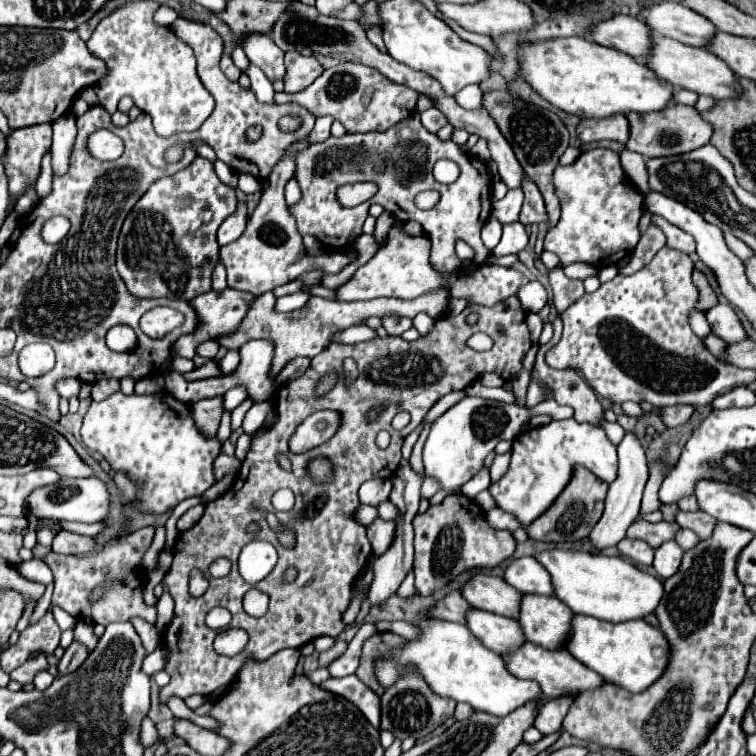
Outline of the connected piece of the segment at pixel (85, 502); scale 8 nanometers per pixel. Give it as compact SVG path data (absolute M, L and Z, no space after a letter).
M96 476L90 478L62 478L58 484L42 486L28 496L26 512L36 518L58 518L58 520L76 520L76 522L102 522L110 510L108 486Z

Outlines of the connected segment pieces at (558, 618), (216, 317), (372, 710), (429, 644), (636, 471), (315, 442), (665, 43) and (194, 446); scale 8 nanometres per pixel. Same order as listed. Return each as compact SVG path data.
M524 594L520 626L528 642L546 650L562 650L572 632L574 612L558 598Z
M226 288L222 292L214 292L210 290L208 294L200 294L192 300L192 306L196 306L198 314L200 314L200 330L196 330L196 334L190 334L190 336L182 336L176 340L176 346L174 346L174 352L178 356L186 356L186 358L194 358L196 356L196 348L206 342L206 340L214 340L214 338L220 338L220 336L228 336L228 334L234 334L238 330L238 326L242 324L244 316L248 314L252 302L256 300L254 294L250 292L242 292L242 290L232 290L232 288Z
M358 676L332 678L324 682L322 688L348 698L352 704L360 708L360 712L368 718L372 726L380 728L380 696L374 690L370 690L364 682L360 682Z
M428 620L418 628L420 636L416 640L410 640L400 650L394 650L376 662L376 676L382 686L392 686L406 666L414 666L436 694L454 698L456 702L468 702L476 710L494 716L506 716L532 700L542 700L542 690L534 680L522 680L510 674L502 656L488 650L486 646L480 646L480 640L462 624Z
M626 432L622 442L618 444L618 460L620 460L618 478L610 484L610 490L608 490L608 496L606 496L606 510L588 536L596 550L616 546L626 536L628 526L638 518L642 492L644 492L644 486L648 482L648 460L646 460L642 442L640 442L636 432Z
M320 410L308 416L289 442L292 452L304 452L328 442L340 428L340 414L334 410Z
M654 36L652 40L654 40L654 52L650 58L646 58L644 64L648 64L656 72L658 78L664 78L666 82L670 82L678 88L686 88L696 94L712 96L714 100L738 98L742 94L742 88L738 84L738 76L716 54L712 54L708 50L686 46L682 42L676 42L672 38L664 38L664 36Z
M116 392L102 402L92 402L88 414L84 416L80 434L88 450L100 452L108 460L112 470L124 470L134 482L142 484L142 490L138 492L134 502L140 510L156 514L166 512L184 498L202 494L214 484L212 462L220 454L222 444L216 438L204 438L192 422L190 408L186 404L180 404L180 400L172 398L172 394L168 392L158 392L154 396L124 396L122 392Z

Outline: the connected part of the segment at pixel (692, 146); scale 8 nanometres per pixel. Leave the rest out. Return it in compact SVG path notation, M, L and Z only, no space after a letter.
M676 104L672 110L662 110L660 114L626 114L626 118L630 120L632 128L632 138L628 140L626 148L640 152L646 158L686 154L708 144L714 134L714 126L706 122L696 108L684 104Z

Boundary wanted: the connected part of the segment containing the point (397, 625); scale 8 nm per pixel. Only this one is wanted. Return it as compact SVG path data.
M378 622L376 628L378 628L380 632L388 630L388 632L400 634L400 636L404 636L404 638L414 638L414 636L418 634L418 628L414 628L414 626L408 624L408 622Z

